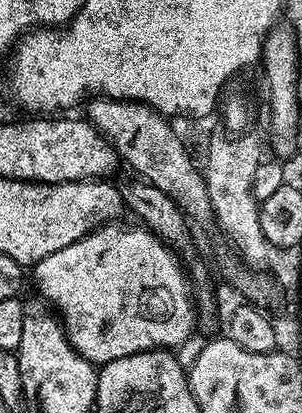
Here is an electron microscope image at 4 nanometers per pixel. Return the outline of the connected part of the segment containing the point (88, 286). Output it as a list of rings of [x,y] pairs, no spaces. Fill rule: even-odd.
[[[109,221],[86,237],[74,241],[74,245],[58,249],[58,253],[50,253],[50,257],[42,257],[42,261],[34,265],[39,296],[63,323],[73,349],[86,357],[86,361],[97,365],[118,361],[118,357],[128,359],[143,351],[177,349],[191,337],[192,326],[198,323],[194,291],[180,256],[153,231],[140,225],[120,225],[119,222]]]

